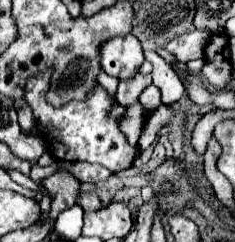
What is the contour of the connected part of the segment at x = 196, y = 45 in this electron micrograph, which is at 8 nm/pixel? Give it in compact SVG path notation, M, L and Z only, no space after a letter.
M196 29L192 33L174 37L166 49L170 49L170 53L174 53L178 57L178 61L188 63L192 59L200 59L204 55L204 45L210 39L210 29Z

